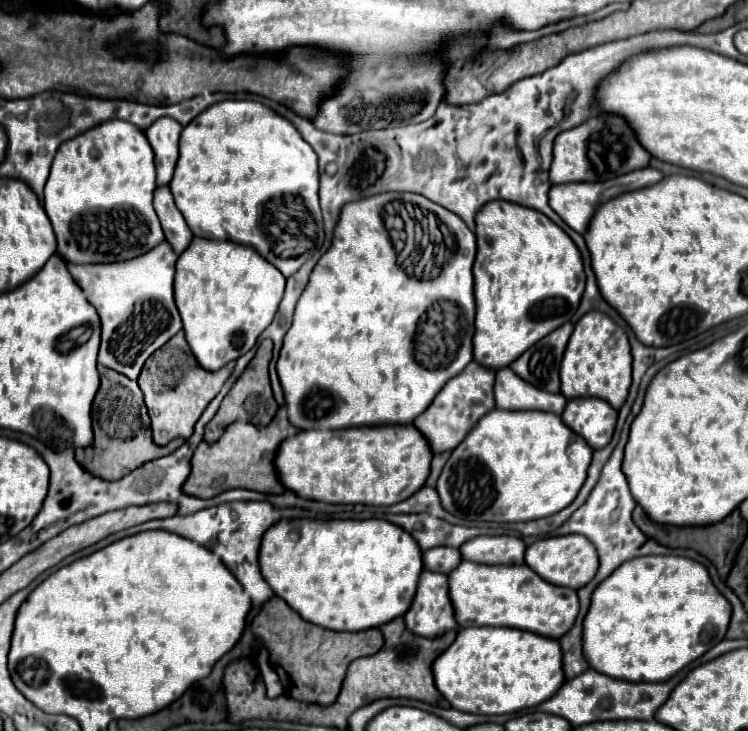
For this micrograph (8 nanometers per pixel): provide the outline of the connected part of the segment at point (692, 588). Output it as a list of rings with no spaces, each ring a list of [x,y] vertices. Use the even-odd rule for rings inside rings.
[[[650,555],[624,561],[612,577],[600,583],[582,625],[584,657],[588,665],[608,677],[624,681],[666,681],[690,661],[704,655],[724,639],[732,607],[712,585],[704,565],[678,555]]]

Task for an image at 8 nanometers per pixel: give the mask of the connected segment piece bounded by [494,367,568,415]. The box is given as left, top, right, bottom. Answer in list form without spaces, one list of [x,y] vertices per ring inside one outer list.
[[[510,367],[496,371],[494,397],[496,397],[496,407],[500,409],[510,409],[510,411],[540,409],[556,415],[562,415],[564,405],[568,401],[562,393],[550,393],[530,385],[528,381],[518,377]]]

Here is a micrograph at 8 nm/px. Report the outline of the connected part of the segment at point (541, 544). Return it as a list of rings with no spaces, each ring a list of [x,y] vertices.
[[[562,535],[562,537],[540,539],[526,549],[524,561],[532,571],[536,571],[540,577],[544,577],[544,581],[548,581],[552,585],[564,585],[570,589],[584,587],[596,575],[596,569],[598,569],[598,557],[596,557],[594,545],[586,537],[580,537],[580,535]]]

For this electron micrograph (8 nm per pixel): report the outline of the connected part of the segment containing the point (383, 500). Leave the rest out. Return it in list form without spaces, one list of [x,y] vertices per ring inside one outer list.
[[[374,425],[350,427],[338,431],[300,431],[280,445],[276,467],[284,485],[304,499],[324,503],[364,503],[364,505],[396,505],[420,491],[430,475],[432,447],[414,425]]]

